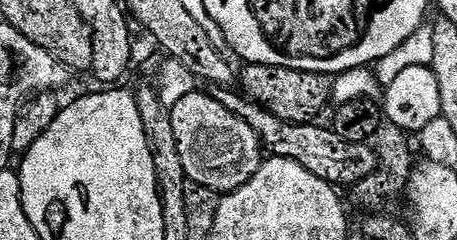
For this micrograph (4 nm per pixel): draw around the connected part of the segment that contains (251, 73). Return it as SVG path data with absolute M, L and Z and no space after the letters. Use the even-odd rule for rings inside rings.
M244 64L241 69L242 92L263 109L290 124L312 124L332 104L332 78L325 73L293 71L289 67Z

